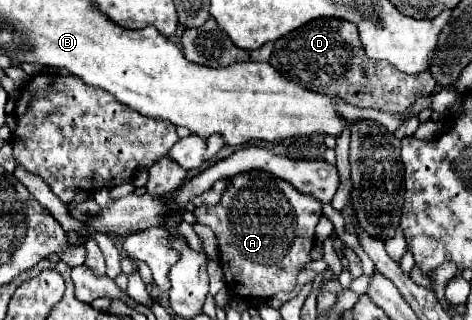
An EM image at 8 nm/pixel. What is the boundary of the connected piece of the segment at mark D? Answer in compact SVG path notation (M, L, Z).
M319 18L275 40L269 64L283 74L283 78L307 90L327 96L341 96L353 106L375 108L391 114L403 114L413 108L419 98L427 98L435 88L435 78L431 72L409 76L395 70L389 62L371 62L371 58L363 54L357 26L347 20Z

